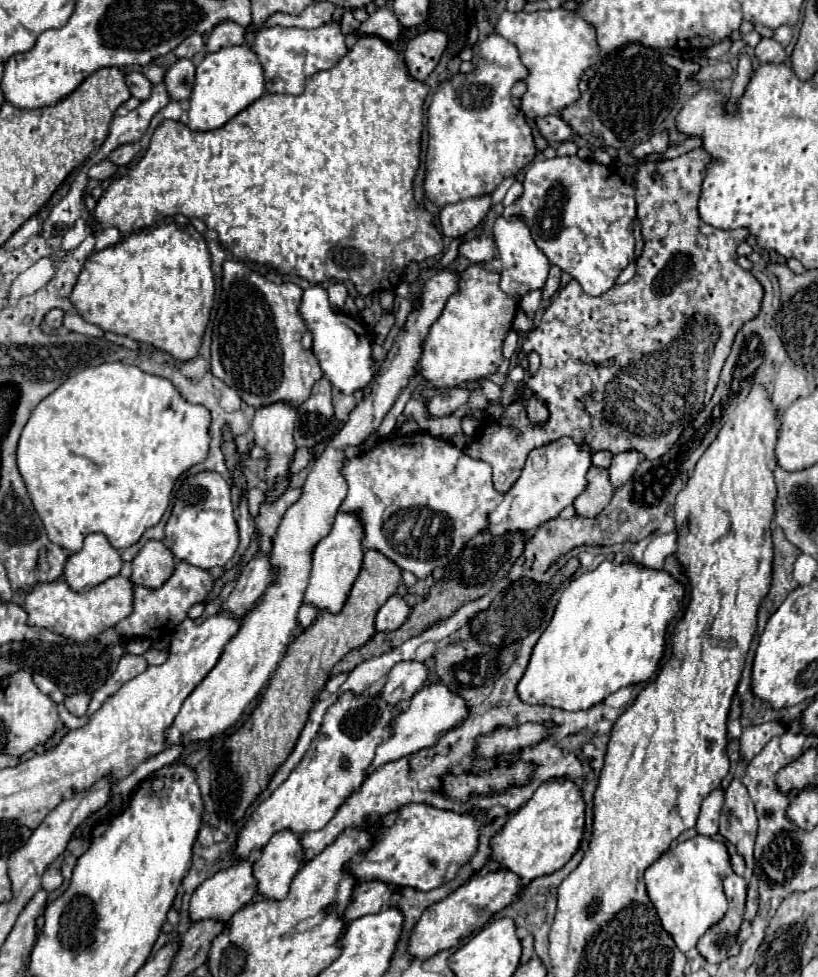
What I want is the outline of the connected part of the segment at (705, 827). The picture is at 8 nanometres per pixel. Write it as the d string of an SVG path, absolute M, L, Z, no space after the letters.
M719 788L719 790L711 792L701 806L701 814L699 814L699 820L697 820L697 826L695 826L699 834L705 834L705 836L717 834L721 806L723 806L723 790Z

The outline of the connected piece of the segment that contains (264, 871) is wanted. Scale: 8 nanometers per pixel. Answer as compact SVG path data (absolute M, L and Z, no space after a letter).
M289 830L277 832L263 848L261 858L253 862L257 892L269 900L283 900L289 892L293 876L299 872L303 862L299 836Z

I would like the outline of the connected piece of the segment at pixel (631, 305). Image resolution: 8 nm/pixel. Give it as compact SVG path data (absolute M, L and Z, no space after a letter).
M695 148L675 160L665 160L665 162L647 162L647 164L641 164L639 170L637 170L637 218L641 220L641 230L643 230L643 240L645 240L645 248L637 260L637 272L635 276L619 286L615 284L613 288L609 288L605 294L601 296L587 296L581 288L579 288L579 282L577 280L571 280L565 288L561 288L553 298L551 298L551 306L545 310L543 314L543 320L541 324L527 334L525 342L523 342L523 352L529 354L529 352L537 352L541 356L541 368L535 376L531 376L529 380L525 380L525 388L529 388L547 408L549 408L549 420L543 424L543 426L533 426L525 414L525 406L523 402L519 400L511 400L503 414L495 420L485 420L485 426L481 428L481 436L471 442L469 446L463 448L463 452L471 458L477 458L477 460L483 460L487 464L491 464L493 468L493 486L497 492L507 492L511 488L511 484L515 484L515 480L519 478L521 470L523 470L523 464L525 464L525 458L527 454L533 450L533 448L541 448L541 446L547 446L551 444L553 440L559 440L563 436L567 438L573 438L577 444L587 444L591 452L601 452L601 450L607 450L611 452L613 456L621 454L621 452L639 452L645 460L657 460L661 458L679 438L679 434L683 432L685 426L689 426L697 414L703 410L703 406L707 404L707 400L711 400L713 396L713 390L717 386L717 380L719 380L719 372L721 372L721 366L725 362L725 358L729 356L729 350L731 350L731 344L733 344L733 338L737 334L737 330L751 318L757 316L759 312L759 306L761 306L761 300L763 300L763 288L761 284L743 268L739 268L735 264L735 250L739 246L739 242L747 240L749 232L745 228L737 228L737 230L717 230L717 228L711 228L709 224L703 224L703 220L699 218L699 212L697 212L697 202L699 202L699 194L701 194L701 182L703 182L703 176L705 176L705 166L707 166L707 152L703 152L703 148Z

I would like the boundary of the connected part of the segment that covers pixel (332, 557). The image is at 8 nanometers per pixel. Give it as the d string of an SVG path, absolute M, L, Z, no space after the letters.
M337 514L335 522L331 526L331 532L317 542L311 554L311 576L309 584L303 596L303 604L315 606L317 612L331 612L339 614L345 606L345 600L353 588L353 582L357 580L357 574L361 570L363 562L363 528L359 528L359 520L351 514Z

